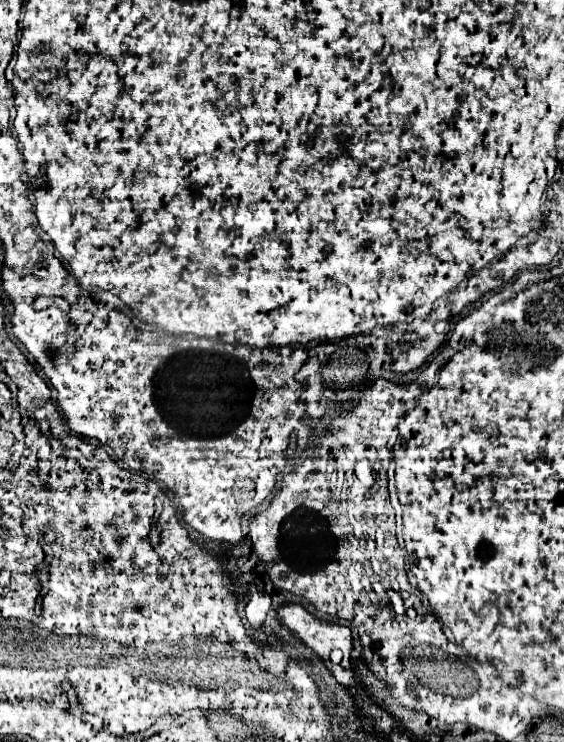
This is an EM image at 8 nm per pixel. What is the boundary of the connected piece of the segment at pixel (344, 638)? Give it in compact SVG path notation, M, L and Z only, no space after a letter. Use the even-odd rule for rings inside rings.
M292 603L292 605L286 605L286 607L278 609L278 615L280 615L282 623L288 629L292 629L308 647L314 649L316 655L320 655L324 659L324 663L328 665L328 669L332 671L332 675L336 677L336 681L342 683L342 685L346 685L346 687L350 687L350 673L352 673L352 665L354 665L352 663L352 649L354 649L354 645L352 645L352 629L346 627L346 625L336 625L336 623L330 623L326 619L320 619L320 617L308 613L298 603ZM334 649L342 651L342 661L340 663L332 663L332 659L330 659L330 653Z

